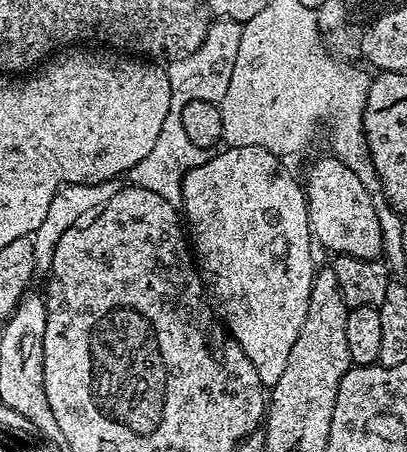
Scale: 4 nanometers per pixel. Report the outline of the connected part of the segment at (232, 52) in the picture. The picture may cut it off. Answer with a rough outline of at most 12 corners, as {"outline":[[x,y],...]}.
{"outline":[[216,19],[202,47],[167,62],[170,111],[131,184],[182,202],[209,150],[182,131],[182,107],[219,103],[243,24]]}

